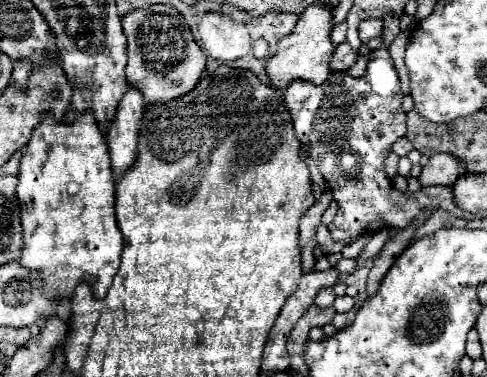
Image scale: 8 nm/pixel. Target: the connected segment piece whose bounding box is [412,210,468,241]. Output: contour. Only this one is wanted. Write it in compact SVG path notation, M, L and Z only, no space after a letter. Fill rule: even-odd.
M437 210L418 229L416 235L412 237L412 241L417 241L425 235L432 235L442 227L465 227L467 223L468 221L463 218L457 218L446 211Z

